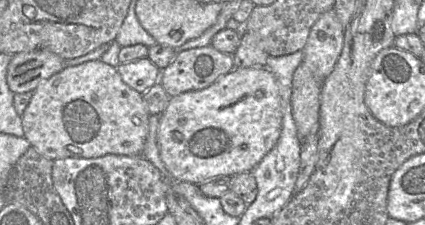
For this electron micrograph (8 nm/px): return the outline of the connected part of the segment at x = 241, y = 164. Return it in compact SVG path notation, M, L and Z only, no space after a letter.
M265 67L234 68L207 88L171 97L160 114L157 143L172 181L200 185L214 177L252 172L277 143L281 124L274 75Z

